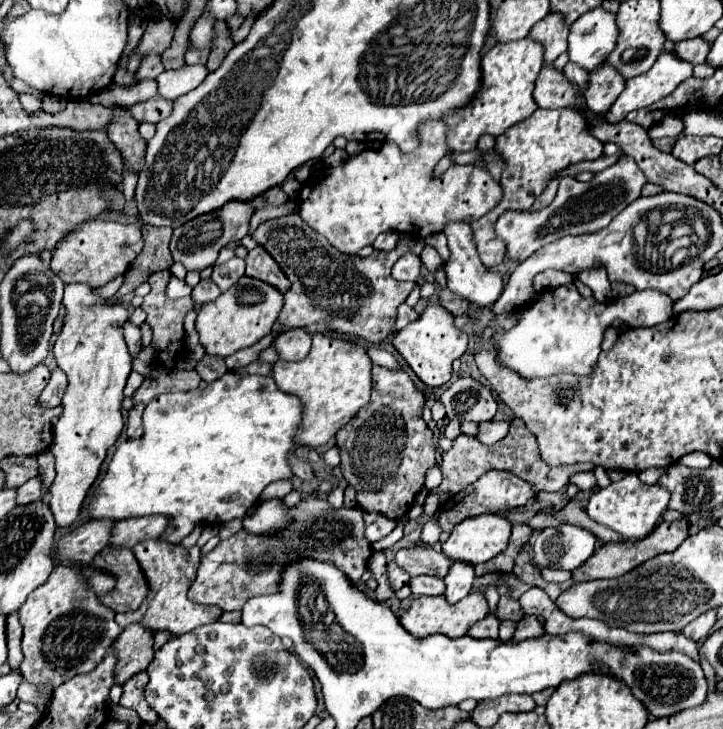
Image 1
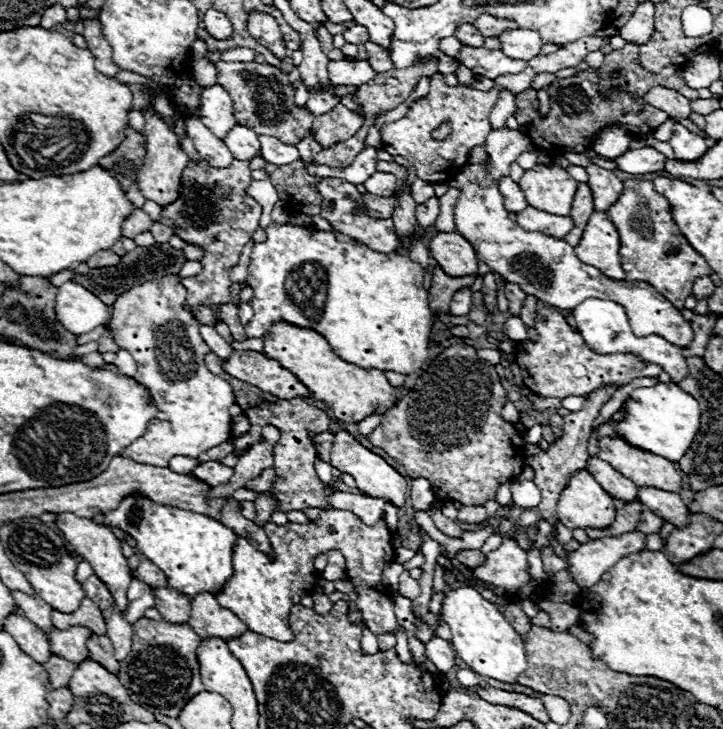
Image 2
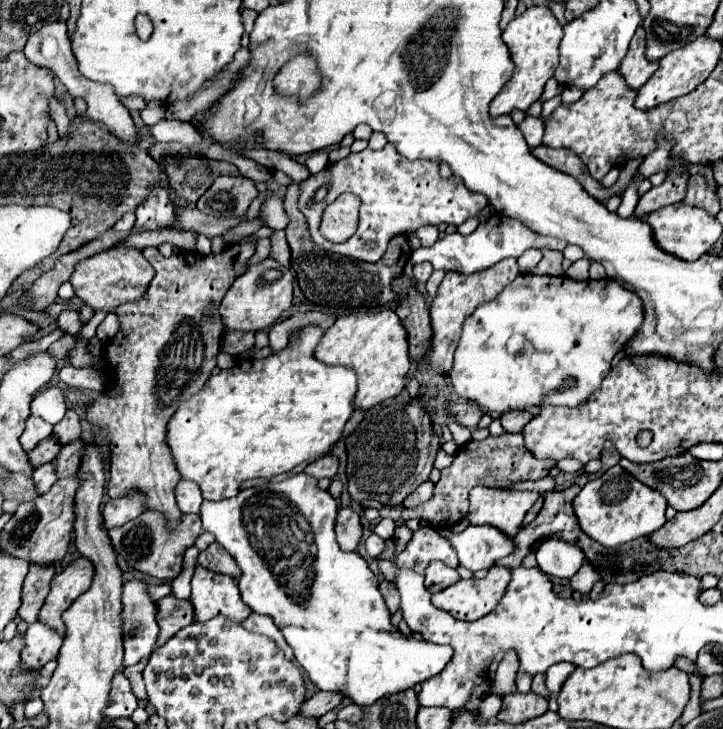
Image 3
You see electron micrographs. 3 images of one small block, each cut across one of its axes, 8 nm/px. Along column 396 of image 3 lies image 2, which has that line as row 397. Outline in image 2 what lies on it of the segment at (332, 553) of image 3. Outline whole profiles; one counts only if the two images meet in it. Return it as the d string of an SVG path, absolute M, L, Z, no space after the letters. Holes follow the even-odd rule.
M662 382L650 388L634 390L634 398L628 400L624 412L628 416L614 424L616 434L620 434L620 438L626 438L626 442L632 442L634 446L668 458L670 462L678 462L686 454L700 428L698 402L690 394L680 390L674 382Z

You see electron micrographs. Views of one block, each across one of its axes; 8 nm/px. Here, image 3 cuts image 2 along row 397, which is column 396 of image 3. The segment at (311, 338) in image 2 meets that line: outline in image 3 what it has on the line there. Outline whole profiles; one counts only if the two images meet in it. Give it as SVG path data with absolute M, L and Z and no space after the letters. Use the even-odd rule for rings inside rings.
M382 308L378 312L360 310L340 316L322 336L316 358L324 364L340 364L358 372L358 408L372 408L404 390L410 372L408 358L408 332L394 310Z

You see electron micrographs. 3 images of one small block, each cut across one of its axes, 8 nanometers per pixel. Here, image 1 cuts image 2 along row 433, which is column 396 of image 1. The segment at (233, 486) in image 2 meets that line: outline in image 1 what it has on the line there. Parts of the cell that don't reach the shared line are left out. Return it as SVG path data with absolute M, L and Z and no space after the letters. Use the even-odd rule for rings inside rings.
M404 254L392 268L392 276L396 280L412 280L416 282L420 276L420 258L414 254Z

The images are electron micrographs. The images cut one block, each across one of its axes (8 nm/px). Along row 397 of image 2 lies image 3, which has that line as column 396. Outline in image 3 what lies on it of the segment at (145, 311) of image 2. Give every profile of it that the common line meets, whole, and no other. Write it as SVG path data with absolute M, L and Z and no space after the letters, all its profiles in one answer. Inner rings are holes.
M386 144L382 150L366 148L362 152L350 154L348 158L330 164L322 172L312 174L308 180L300 182L300 198L298 198L298 208L308 220L312 240L328 252L350 256L362 262L378 262L390 238L396 234L410 234L422 226L428 226L426 222L432 222L436 226L442 222L460 226L464 220L478 216L480 210L486 208L486 204L488 198L484 194L470 192L460 178L452 176L444 180L438 174L436 162L408 160L402 154L398 154L392 144ZM320 186L326 186L328 194L322 202L314 202L312 200L314 192ZM342 192L352 192L362 200L360 224L352 238L348 238L342 244L332 244L320 236L318 220L324 206L334 202Z

